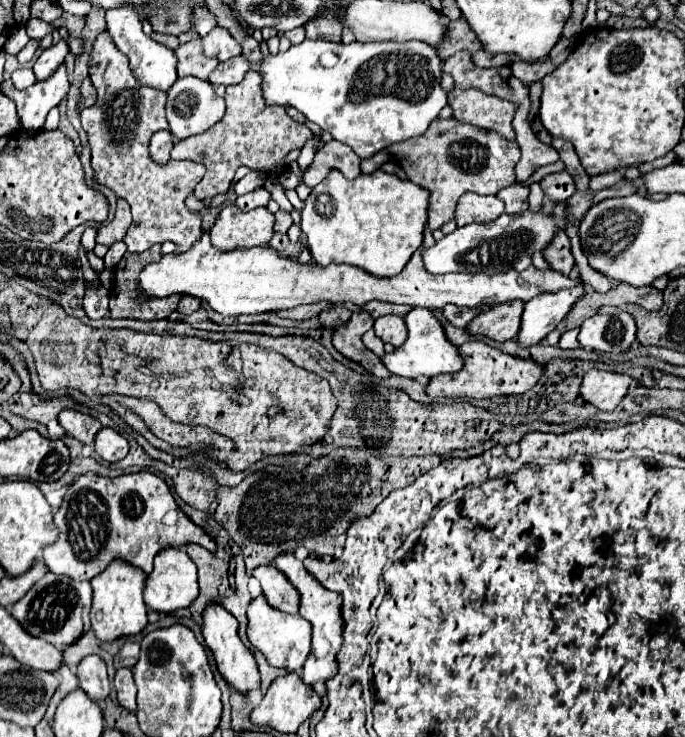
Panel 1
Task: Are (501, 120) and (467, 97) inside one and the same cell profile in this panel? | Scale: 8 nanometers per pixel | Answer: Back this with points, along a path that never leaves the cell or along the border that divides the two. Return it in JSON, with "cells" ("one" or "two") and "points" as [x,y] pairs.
{"cells":"one","points":[[480,115]]}

